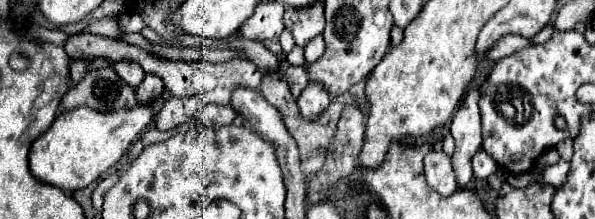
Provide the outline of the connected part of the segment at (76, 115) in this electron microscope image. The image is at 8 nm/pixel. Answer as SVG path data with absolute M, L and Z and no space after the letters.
M138 105L132 111L110 111L98 113L90 107L76 107L56 117L52 127L32 143L30 149L30 171L36 179L54 185L66 193L88 187L108 169L112 169L122 155L136 141L140 131L150 123L152 109Z

